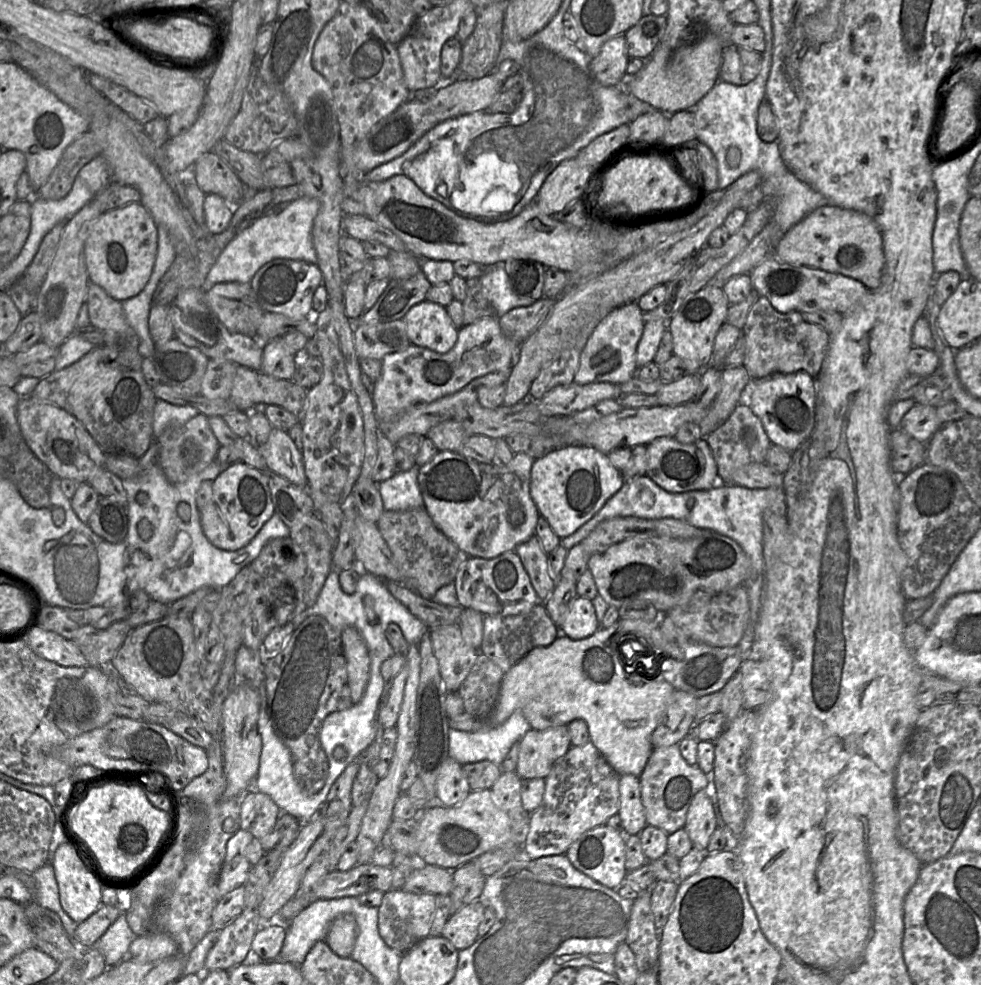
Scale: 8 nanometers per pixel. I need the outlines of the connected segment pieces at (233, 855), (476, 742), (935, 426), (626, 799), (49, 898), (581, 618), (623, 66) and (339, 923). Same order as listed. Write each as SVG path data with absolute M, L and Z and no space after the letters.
M239 829L226 845L226 854L216 886L216 903L224 895L245 884L251 868L245 850L253 835Z
M521 711L490 730L465 732L449 727L449 756L461 765L491 761L501 766L512 745L531 728Z
M916 404L903 416L899 429L926 443L941 426L936 415L936 407Z
M631 774L621 775L619 791L620 808L618 815L623 823L624 834L639 835L648 825L641 799L640 778Z
M47 862L35 870L33 876L36 882L35 898L33 901L56 913L61 920L65 932L74 940L78 923L65 912L60 904L58 884L52 864Z
M578 596L571 605L559 630L572 640L585 639L601 626L591 600Z
M624 34L609 39L602 46L600 53L590 59L591 73L599 84L618 85L626 74L630 60Z
M342 914L331 923L325 942L338 956L349 958L358 935L357 922L353 915Z

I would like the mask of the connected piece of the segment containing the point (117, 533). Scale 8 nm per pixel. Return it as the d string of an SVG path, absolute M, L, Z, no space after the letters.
M99 496L87 524L96 535L107 542L121 543L128 532L126 507L113 498Z

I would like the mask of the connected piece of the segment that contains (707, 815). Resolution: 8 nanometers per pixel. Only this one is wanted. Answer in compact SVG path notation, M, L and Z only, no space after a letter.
M699 791L693 798L685 823L693 847L706 851L712 834L717 829L715 808L709 791Z

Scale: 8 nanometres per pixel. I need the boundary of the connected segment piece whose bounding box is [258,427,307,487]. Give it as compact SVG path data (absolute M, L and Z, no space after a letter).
M273 427L267 442L258 450L268 469L298 486L307 487L302 454L286 431Z

